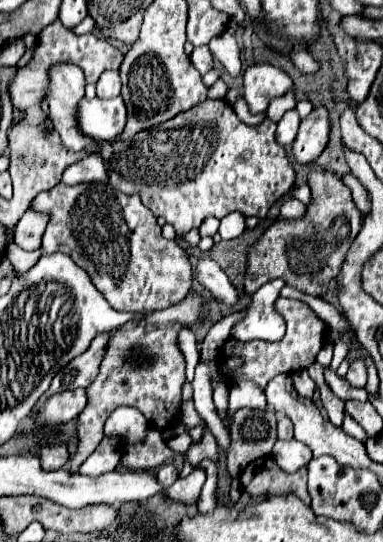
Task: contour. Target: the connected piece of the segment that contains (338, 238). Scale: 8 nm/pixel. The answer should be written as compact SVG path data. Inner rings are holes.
M310 171L308 187L312 201L306 207L308 221L302 235L294 235L294 219L278 219L264 235L248 249L244 291L256 293L268 279L284 279L286 285L296 287L302 293L322 297L328 291L330 281L340 273L344 255L356 239L364 215L352 201L350 189L342 183L342 177L332 171ZM316 223L320 223L316 231Z

